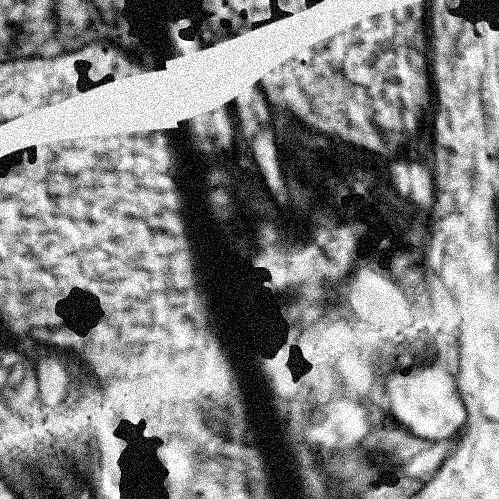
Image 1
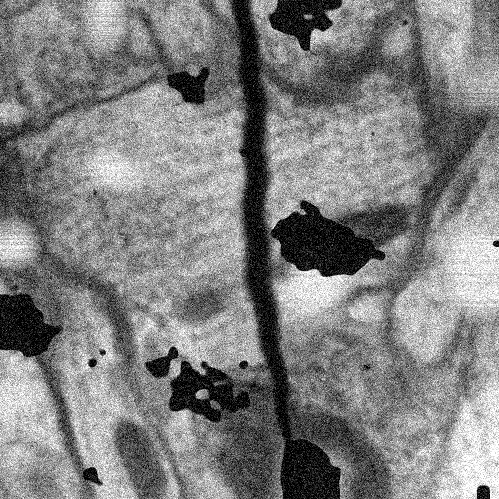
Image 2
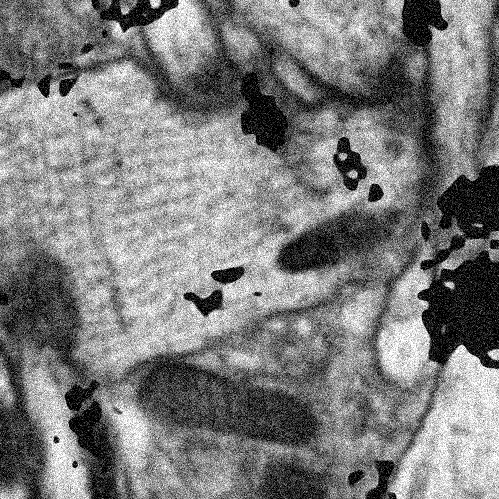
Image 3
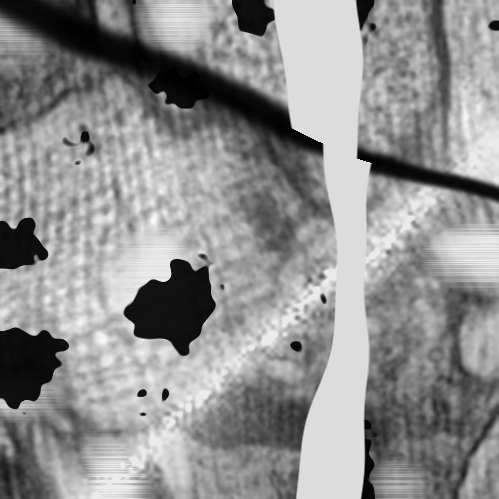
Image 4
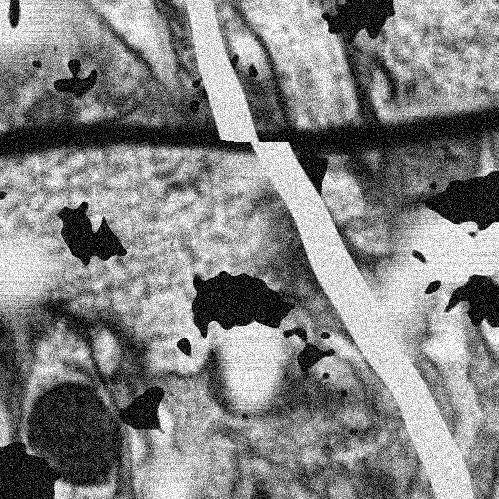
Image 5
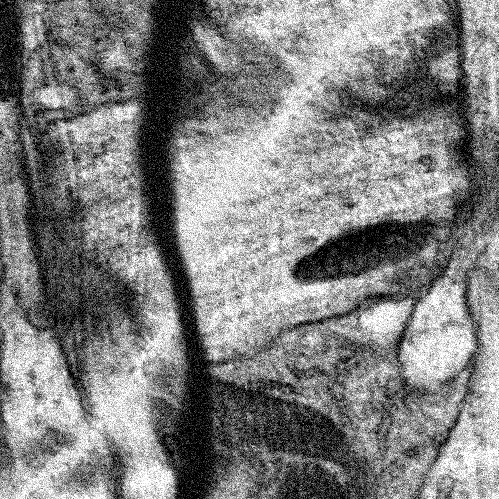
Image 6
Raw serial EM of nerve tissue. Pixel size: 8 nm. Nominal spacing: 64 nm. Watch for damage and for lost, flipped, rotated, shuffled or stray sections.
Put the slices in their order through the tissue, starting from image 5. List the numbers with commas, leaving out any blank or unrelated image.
5, 1, 4, 3, 6, 2

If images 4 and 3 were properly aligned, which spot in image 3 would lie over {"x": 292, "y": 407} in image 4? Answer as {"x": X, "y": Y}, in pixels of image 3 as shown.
{"x": 264, "y": 399}

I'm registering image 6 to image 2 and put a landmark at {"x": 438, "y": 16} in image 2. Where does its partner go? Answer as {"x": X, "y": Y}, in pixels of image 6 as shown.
{"x": 486, "y": 34}

